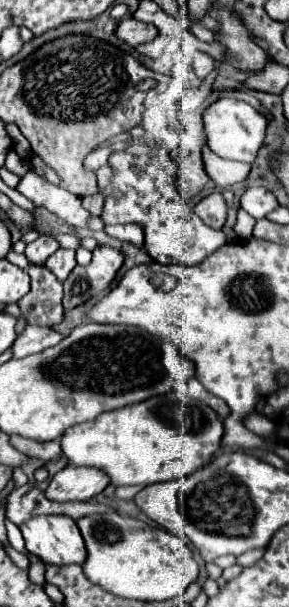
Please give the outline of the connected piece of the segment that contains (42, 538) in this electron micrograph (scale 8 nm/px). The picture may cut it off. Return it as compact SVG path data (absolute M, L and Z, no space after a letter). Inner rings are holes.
M37 515L21 527L27 551L49 565L81 565L85 561L85 543L77 523L67 515Z

